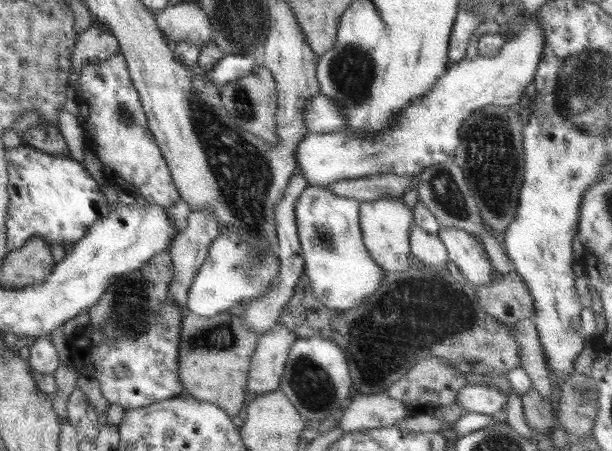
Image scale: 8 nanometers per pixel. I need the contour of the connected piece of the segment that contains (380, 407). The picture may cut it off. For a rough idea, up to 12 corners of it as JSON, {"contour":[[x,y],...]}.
{"contour":[[386,393],[354,396],[343,433],[395,426],[412,413]]}

